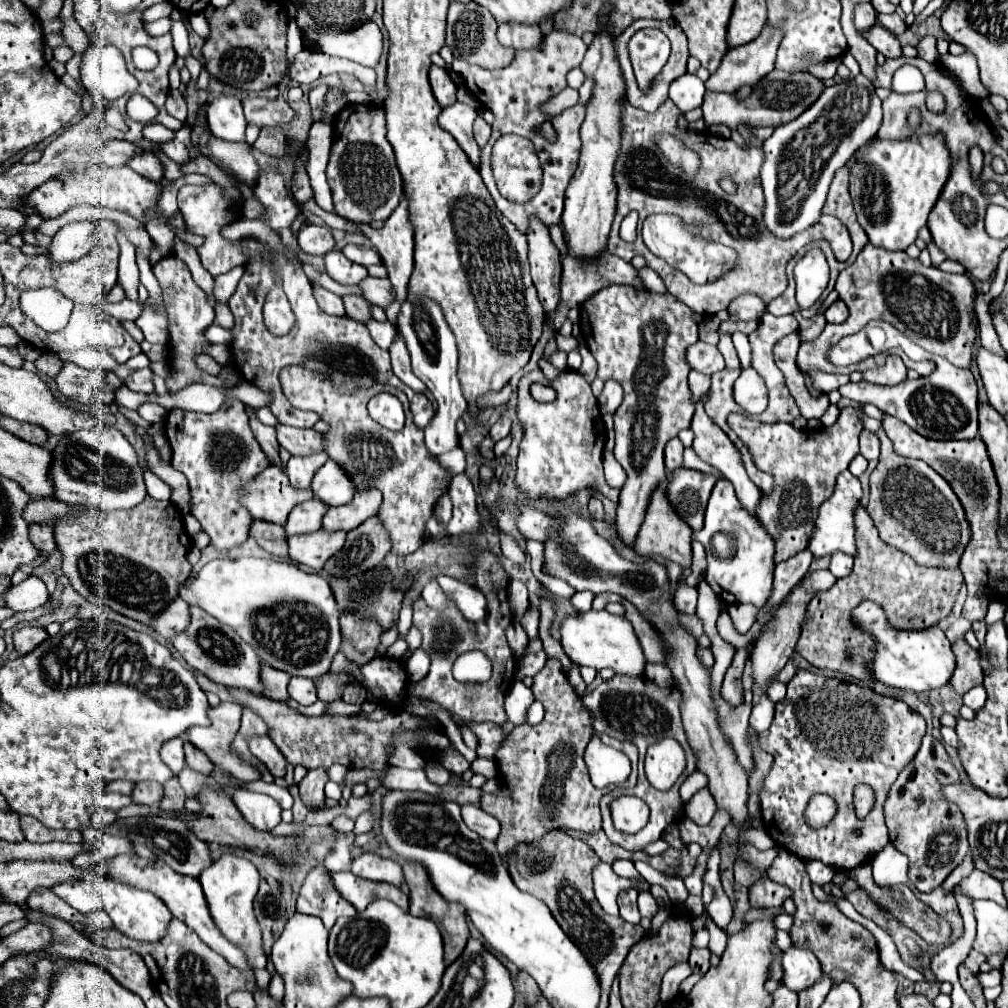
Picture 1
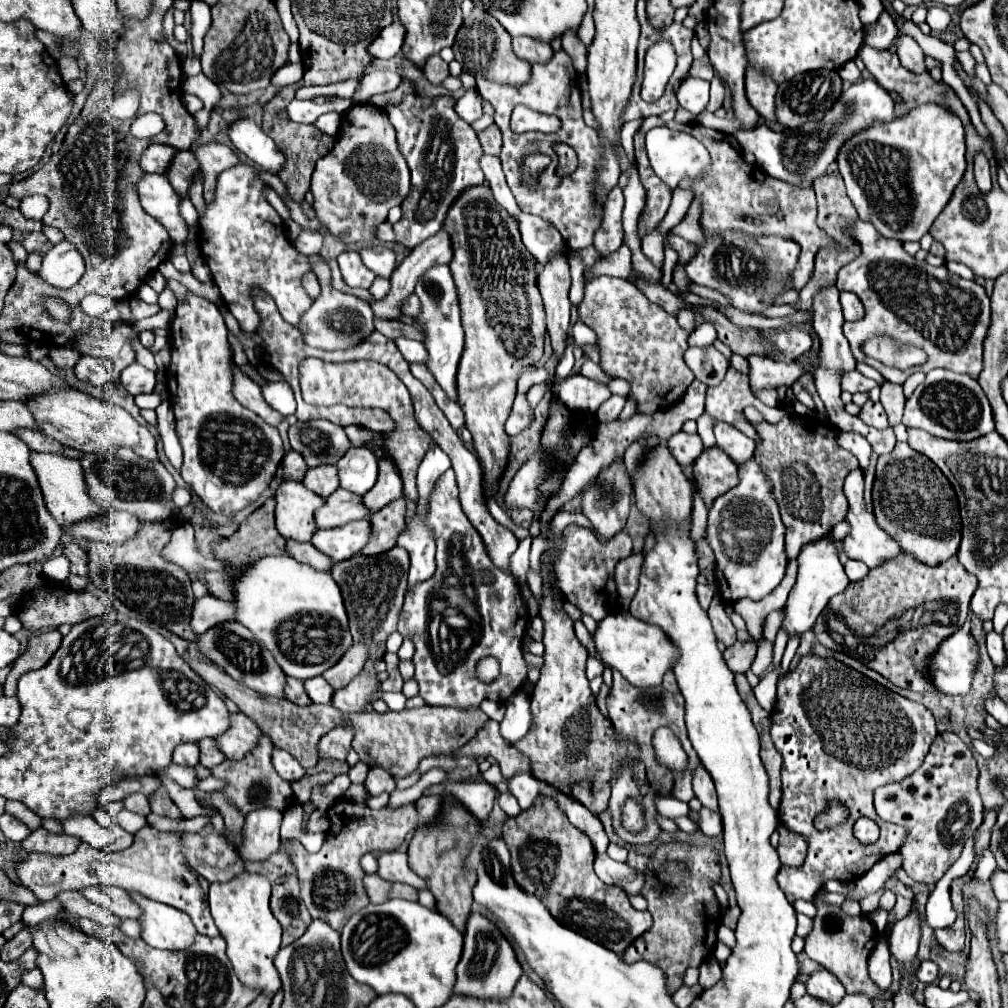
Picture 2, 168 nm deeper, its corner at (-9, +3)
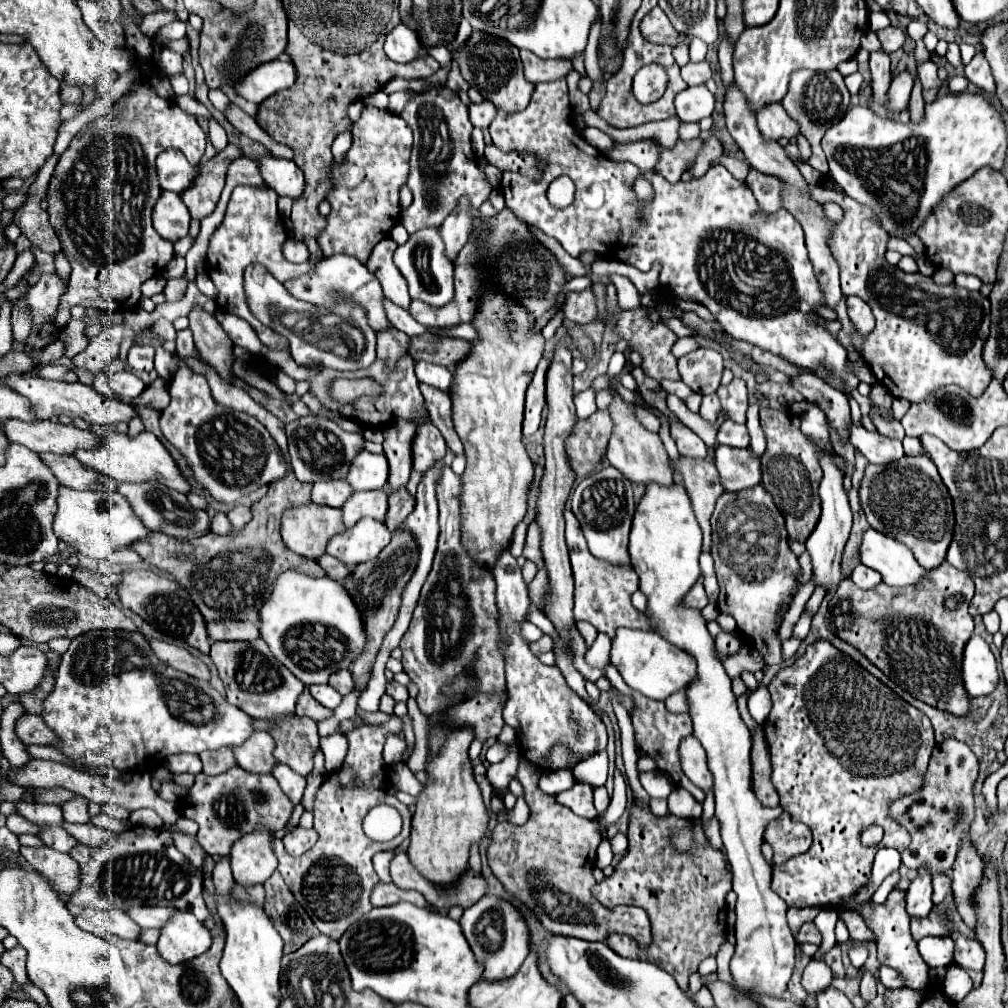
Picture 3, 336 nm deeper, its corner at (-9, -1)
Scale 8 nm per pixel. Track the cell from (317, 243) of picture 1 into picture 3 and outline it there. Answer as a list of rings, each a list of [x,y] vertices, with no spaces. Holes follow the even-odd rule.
[[[288,238],[282,252],[284,252],[286,260],[290,260],[290,262],[306,262],[310,258],[308,246],[302,240],[296,240],[296,238]]]

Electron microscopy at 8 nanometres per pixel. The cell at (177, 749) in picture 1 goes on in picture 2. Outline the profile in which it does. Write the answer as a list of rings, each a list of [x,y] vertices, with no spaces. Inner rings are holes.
[[[180,744],[174,750],[172,762],[180,764],[180,766],[196,766],[198,764],[198,756],[200,756],[198,744]]]

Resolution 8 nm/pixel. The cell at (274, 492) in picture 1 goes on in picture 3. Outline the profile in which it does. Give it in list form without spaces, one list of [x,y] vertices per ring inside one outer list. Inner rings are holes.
[[[310,502],[288,508],[282,514],[284,544],[306,558],[318,558],[318,554],[324,554],[326,542],[342,530],[342,512],[338,508]]]

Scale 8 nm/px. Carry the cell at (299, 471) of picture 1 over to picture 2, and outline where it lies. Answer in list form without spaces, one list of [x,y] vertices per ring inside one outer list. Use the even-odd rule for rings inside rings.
[[[316,466],[316,468],[310,468],[306,472],[306,478],[304,478],[304,486],[308,490],[312,490],[314,494],[322,496],[322,498],[328,498],[328,494],[332,494],[334,490],[340,488],[340,482],[338,482],[338,474],[336,474],[336,466]]]

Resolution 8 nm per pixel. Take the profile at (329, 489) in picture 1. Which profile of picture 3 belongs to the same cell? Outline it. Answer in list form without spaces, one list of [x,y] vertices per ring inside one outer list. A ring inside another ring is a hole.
[[[362,450],[350,462],[346,482],[354,492],[358,490],[382,490],[388,478],[388,462],[384,454],[370,454]]]

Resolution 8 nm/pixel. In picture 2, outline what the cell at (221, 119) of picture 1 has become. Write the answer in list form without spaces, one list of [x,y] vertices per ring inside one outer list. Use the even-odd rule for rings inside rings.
[[[244,118],[238,120],[230,126],[230,138],[234,142],[234,146],[246,154],[254,164],[262,166],[268,172],[278,174],[278,170],[282,170],[282,162],[286,162],[282,158],[282,152],[278,150],[278,146],[274,146],[274,140],[268,138],[260,126],[254,124],[254,120]]]

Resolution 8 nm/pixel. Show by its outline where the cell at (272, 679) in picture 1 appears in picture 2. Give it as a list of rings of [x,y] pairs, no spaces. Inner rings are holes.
[[[288,678],[288,684],[286,684],[286,698],[298,706],[308,706],[310,704],[310,698],[304,690],[304,682],[298,682],[296,678]]]

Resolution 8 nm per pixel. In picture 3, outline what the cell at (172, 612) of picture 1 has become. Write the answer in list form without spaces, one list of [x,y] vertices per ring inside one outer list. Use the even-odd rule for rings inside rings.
[[[218,620],[218,622],[206,622],[208,636],[216,640],[244,640],[252,642],[256,640],[258,628],[252,622],[242,622],[242,620]]]

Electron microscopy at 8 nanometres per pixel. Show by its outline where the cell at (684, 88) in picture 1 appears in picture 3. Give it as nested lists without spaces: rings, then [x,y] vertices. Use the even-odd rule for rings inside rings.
[[[702,84],[702,86],[682,90],[682,94],[676,96],[674,104],[676,104],[676,114],[682,118],[682,122],[700,122],[702,118],[712,114],[714,96]]]

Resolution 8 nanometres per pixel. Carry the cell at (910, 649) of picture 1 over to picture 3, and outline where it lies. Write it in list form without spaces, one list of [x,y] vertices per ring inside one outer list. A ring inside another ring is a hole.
[[[972,636],[964,646],[962,658],[962,684],[970,698],[990,694],[996,688],[998,672],[996,672],[996,658],[990,646],[980,638]]]

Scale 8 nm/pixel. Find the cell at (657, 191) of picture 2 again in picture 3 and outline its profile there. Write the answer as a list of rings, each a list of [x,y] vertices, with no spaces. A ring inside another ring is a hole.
[[[696,138],[694,142],[678,142],[676,148],[668,150],[660,146],[660,160],[654,166],[654,174],[666,174],[666,172],[686,172],[688,168],[694,166],[698,152],[702,150],[704,140]],[[690,144],[690,146],[688,146]]]

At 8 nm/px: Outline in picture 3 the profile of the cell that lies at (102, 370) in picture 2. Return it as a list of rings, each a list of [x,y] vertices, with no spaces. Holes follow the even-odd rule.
[[[128,324],[104,328],[96,338],[90,340],[86,350],[82,350],[78,356],[72,358],[74,366],[88,370],[92,374],[106,372],[114,360],[114,354],[118,354],[118,348],[124,336],[134,338],[134,328],[130,328]]]

